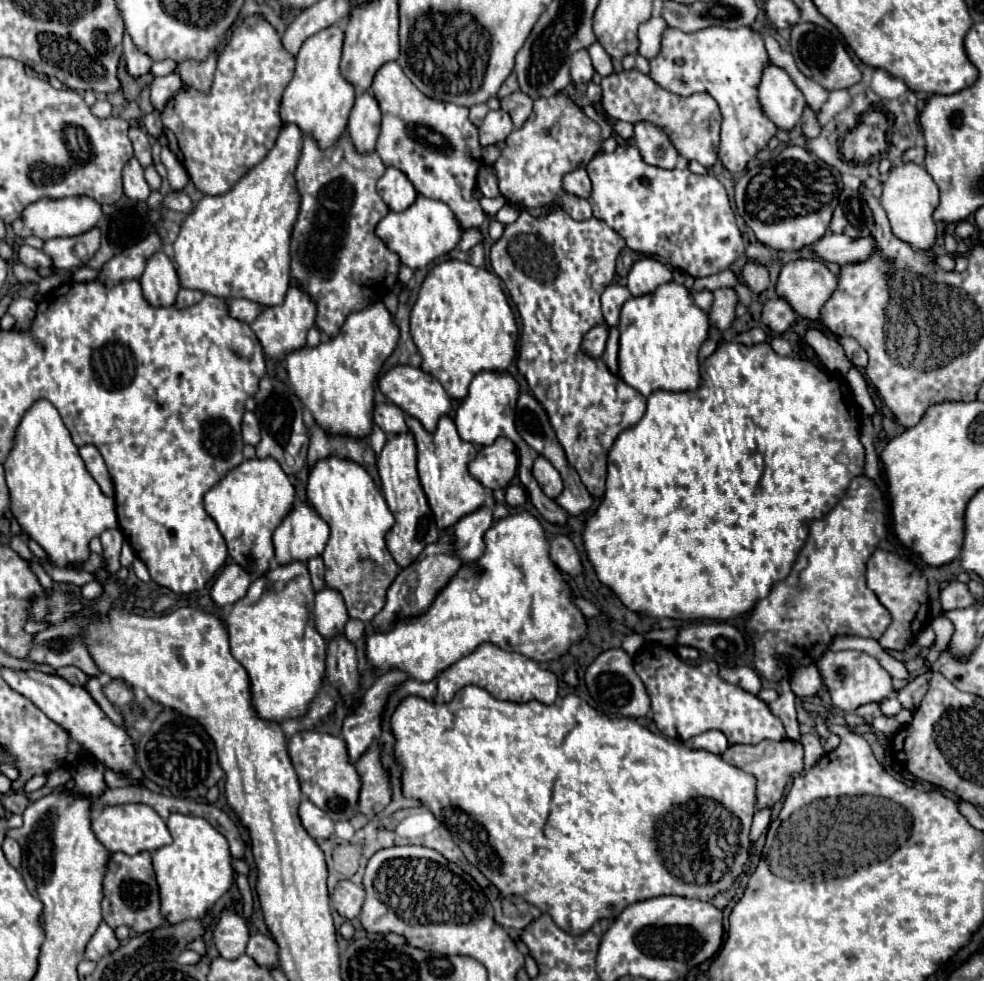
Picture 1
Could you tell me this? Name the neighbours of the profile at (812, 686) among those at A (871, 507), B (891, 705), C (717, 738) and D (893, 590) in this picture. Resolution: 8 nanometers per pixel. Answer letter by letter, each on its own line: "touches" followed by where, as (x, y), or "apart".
A: touches (800, 666)
B: apart
C: apart
D: apart

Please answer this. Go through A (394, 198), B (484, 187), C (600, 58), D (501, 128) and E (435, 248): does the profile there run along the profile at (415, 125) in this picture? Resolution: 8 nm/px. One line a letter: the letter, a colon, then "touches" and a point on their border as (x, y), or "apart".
A: touches (406, 176)
B: touches (476, 177)
C: apart
D: touches (478, 137)
E: touches (448, 207)

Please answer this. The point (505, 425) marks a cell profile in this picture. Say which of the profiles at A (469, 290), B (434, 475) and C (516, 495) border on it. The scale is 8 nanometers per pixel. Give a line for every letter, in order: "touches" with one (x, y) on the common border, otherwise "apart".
A: touches (477, 373)
B: touches (460, 435)
C: apart

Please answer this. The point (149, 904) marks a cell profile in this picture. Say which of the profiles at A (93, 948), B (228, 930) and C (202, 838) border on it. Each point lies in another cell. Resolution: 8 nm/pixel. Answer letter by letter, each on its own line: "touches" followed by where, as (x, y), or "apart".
A: touches (108, 924)
B: apart
C: touches (157, 888)

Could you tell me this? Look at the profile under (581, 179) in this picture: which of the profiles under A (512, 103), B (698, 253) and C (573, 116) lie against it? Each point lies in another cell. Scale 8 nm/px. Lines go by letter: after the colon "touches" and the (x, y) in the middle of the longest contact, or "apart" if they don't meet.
A: apart
B: touches (590, 181)
C: touches (565, 173)

